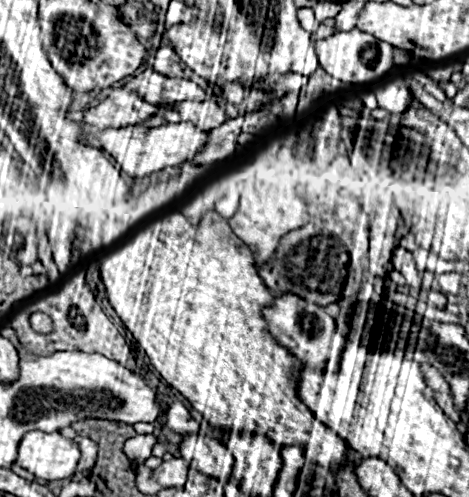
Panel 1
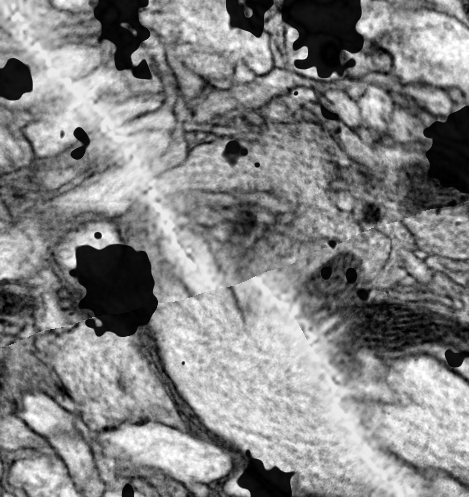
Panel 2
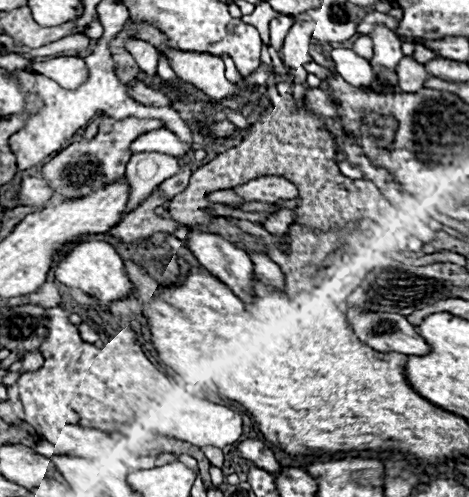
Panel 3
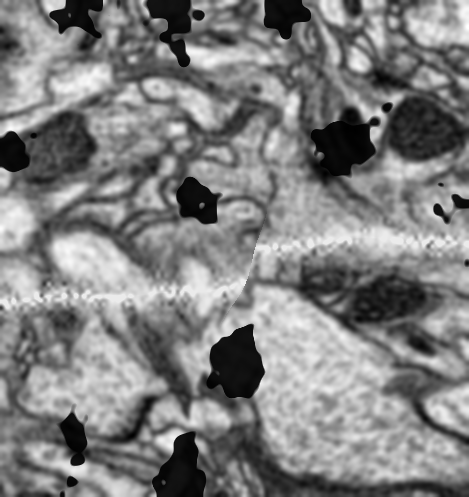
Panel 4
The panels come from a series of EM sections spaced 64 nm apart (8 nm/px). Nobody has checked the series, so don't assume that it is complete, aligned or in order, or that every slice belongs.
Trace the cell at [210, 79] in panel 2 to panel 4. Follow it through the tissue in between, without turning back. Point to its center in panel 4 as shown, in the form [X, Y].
[212, 59]

